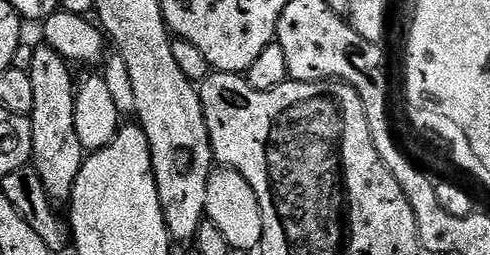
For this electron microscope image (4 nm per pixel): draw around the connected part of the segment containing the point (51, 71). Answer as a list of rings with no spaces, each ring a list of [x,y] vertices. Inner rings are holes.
[[[46,44],[36,45],[31,61],[33,80],[33,112],[29,116],[31,139],[33,140],[33,165],[45,184],[45,192],[56,204],[71,201],[73,184],[83,167],[85,151],[81,140],[77,140],[77,128],[73,125],[76,79],[71,79],[72,67],[58,52]]]

